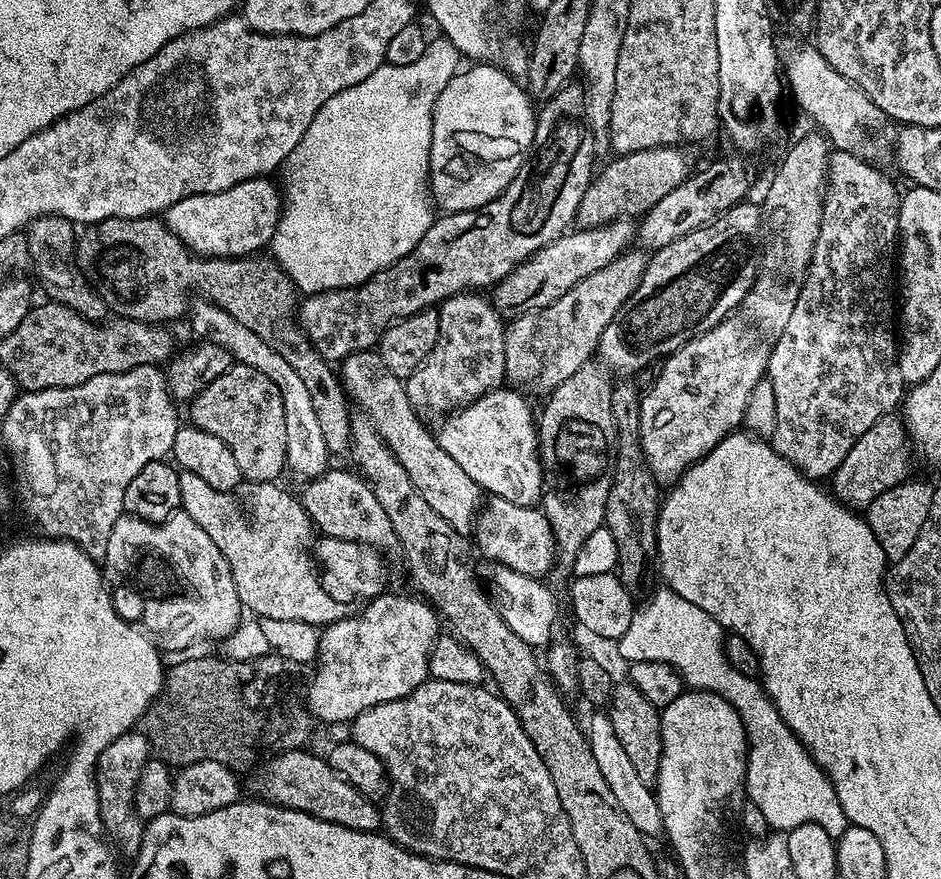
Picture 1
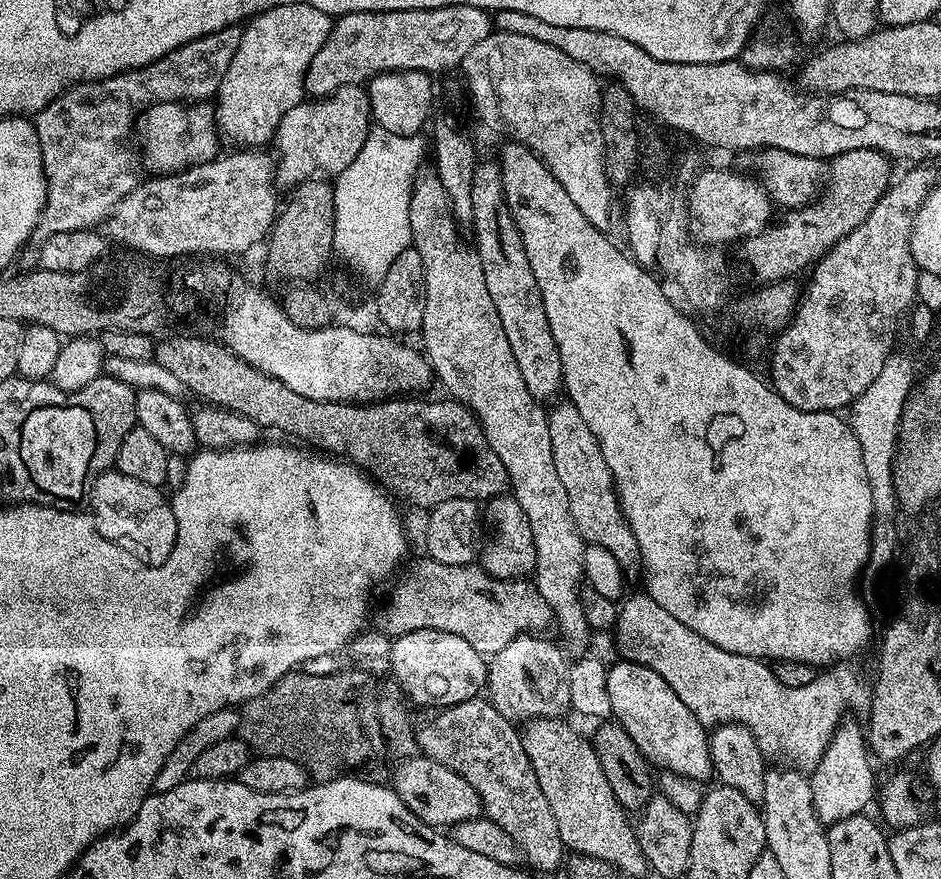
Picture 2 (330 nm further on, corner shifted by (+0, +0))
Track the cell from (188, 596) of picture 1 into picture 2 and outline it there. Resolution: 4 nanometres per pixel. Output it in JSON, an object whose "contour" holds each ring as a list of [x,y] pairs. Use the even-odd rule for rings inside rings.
{"contour":[[[115,470],[99,473],[91,484],[90,508],[92,504],[91,511],[98,514],[96,526],[103,536],[117,542],[123,541],[131,551],[146,558],[158,558],[175,550],[176,519],[169,497],[163,496],[160,488],[146,486],[146,482],[126,478],[126,474]]]}

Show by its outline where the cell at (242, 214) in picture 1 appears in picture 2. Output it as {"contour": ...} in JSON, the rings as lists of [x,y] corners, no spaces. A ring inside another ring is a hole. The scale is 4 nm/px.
{"contour":[[[359,84],[342,86],[327,98],[308,103],[302,102],[294,106],[294,110],[286,110],[282,122],[278,122],[274,145],[280,154],[275,161],[275,183],[281,189],[291,189],[321,174],[337,177],[354,162],[373,123],[367,87]]]}

